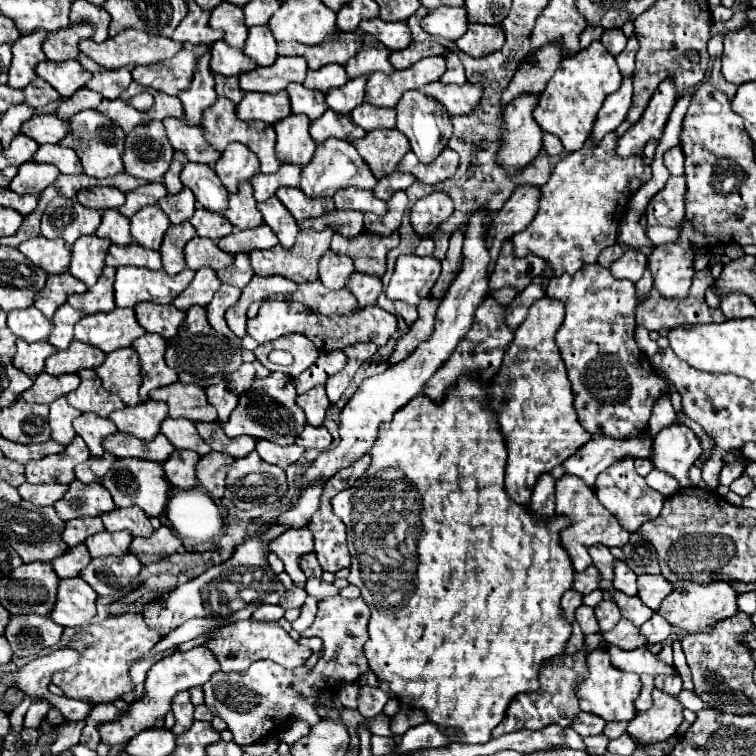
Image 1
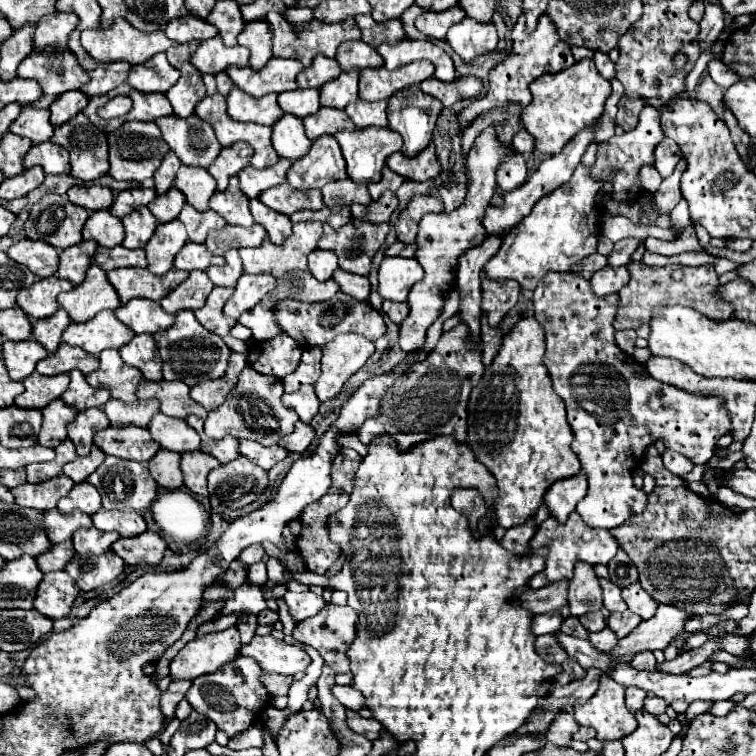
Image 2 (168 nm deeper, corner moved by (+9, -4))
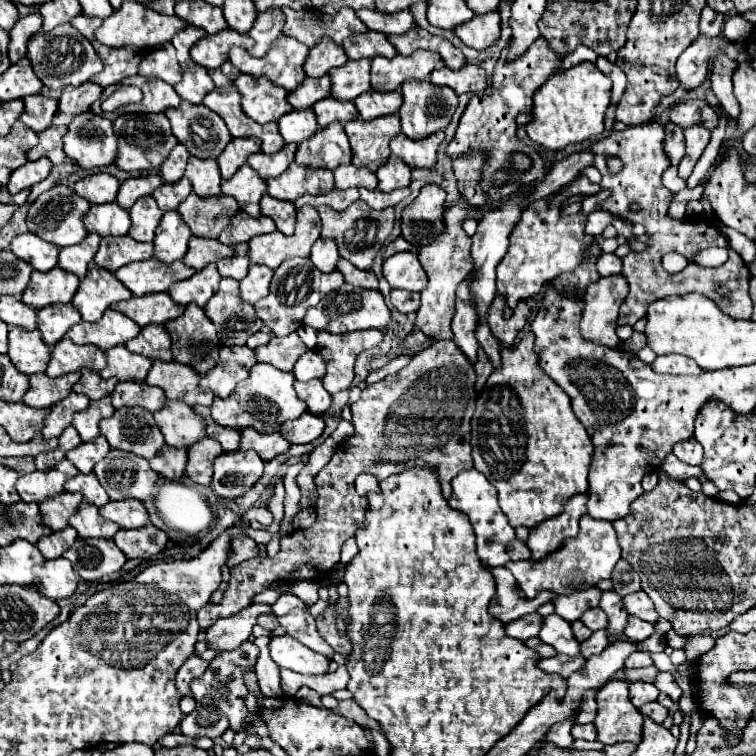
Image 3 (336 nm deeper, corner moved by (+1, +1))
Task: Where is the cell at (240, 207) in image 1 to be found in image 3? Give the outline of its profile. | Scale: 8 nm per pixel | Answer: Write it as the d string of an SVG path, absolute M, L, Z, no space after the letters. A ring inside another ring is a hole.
M247 163L227 181L223 181L221 191L225 195L231 195L237 199L239 209L249 213L251 217L259 217L259 199L267 191L267 181L259 177L257 171L253 171Z

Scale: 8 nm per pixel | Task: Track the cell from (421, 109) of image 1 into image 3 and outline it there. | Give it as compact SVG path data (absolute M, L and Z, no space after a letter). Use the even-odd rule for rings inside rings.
M405 81L403 85L403 105L399 109L401 117L401 131L411 139L425 139L429 133L441 131L449 125L455 109L457 109L457 95L449 87L433 85L431 81Z

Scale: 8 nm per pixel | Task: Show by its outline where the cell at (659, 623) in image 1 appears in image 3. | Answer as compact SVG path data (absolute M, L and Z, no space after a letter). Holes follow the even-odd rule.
M635 651L625 659L625 667L649 667L649 665L653 665L653 661L645 651Z

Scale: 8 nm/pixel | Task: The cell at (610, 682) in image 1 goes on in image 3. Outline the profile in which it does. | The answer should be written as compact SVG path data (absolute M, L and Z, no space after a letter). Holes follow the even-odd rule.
M613 679L601 687L597 693L597 705L597 717L593 721L597 729L597 741L603 745L641 741L643 717L629 701L629 685L623 679Z

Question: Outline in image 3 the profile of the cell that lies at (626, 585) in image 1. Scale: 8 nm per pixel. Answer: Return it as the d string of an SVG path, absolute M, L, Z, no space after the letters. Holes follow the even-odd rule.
M605 591L601 595L601 601L599 601L599 607L607 613L607 633L609 635L621 635L625 625L627 625L627 613L625 613L625 607L623 607L623 601L621 597L617 597L617 593L613 591Z

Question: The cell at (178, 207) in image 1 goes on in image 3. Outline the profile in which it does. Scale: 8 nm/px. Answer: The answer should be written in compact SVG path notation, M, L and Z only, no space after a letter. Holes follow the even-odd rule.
M181 177L181 181L177 183L163 183L161 187L157 187L153 191L153 197L161 211L171 211L177 209L177 205L185 201L189 193L191 193L191 183L187 177Z

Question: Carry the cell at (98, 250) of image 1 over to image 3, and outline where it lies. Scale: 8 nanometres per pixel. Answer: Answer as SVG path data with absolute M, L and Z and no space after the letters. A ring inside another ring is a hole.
M89 233L85 237L85 241L77 243L77 245L69 245L69 247L63 247L59 251L59 267L69 271L69 273L75 273L77 277L85 277L87 275L87 265L89 261L95 257L97 253L97 247L99 247L99 241L101 237L97 233Z

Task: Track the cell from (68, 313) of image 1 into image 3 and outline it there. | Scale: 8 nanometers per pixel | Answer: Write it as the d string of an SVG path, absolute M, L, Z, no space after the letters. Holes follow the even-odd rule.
M49 305L37 311L39 331L43 335L43 341L49 347L61 341L65 333L79 321L81 321L81 315L71 305Z

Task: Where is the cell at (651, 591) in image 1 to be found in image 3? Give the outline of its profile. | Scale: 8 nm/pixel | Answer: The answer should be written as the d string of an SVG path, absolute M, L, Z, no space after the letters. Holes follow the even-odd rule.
M637 591L637 593L631 593L629 597L625 597L623 605L627 609L627 615L639 617L639 619L643 619L647 623L655 623L657 621L657 613L653 609L653 601L643 591Z

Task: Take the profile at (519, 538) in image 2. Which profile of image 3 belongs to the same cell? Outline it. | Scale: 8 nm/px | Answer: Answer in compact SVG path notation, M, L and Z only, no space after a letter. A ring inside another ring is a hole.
M515 539L515 541L511 541L507 545L507 553L509 553L511 561L525 561L525 559L529 559L529 549L519 539Z

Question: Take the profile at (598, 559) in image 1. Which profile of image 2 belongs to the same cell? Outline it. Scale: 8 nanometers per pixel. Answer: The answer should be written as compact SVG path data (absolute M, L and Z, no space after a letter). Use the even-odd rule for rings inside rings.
M589 562L575 564L575 576L571 578L567 600L573 616L583 616L587 612L595 612L603 608L601 586L599 586L599 578L595 576L593 564Z

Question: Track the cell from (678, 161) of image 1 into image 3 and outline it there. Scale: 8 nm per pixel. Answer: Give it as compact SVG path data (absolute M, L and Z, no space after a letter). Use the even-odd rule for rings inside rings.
M671 121L665 125L665 151L671 159L671 165L679 165L681 157L685 155L685 137L683 129L679 125L673 125Z

